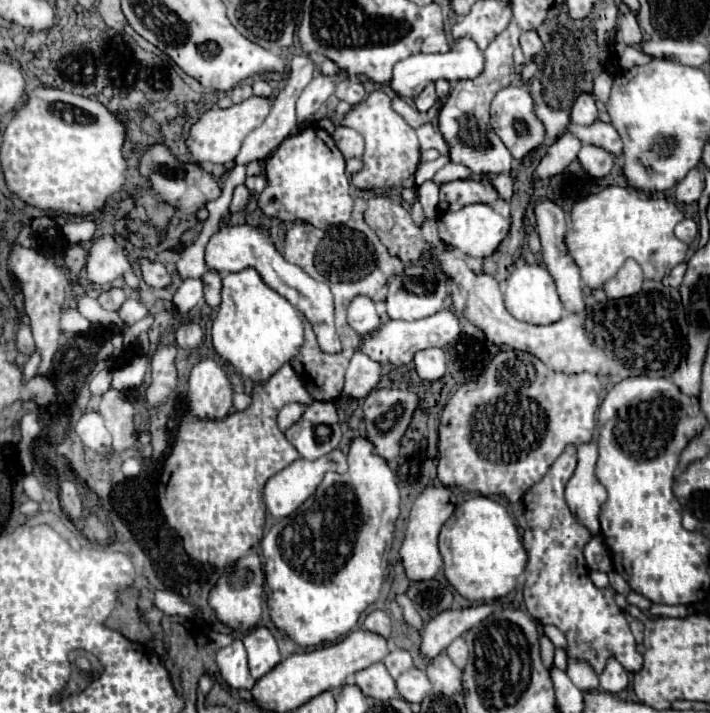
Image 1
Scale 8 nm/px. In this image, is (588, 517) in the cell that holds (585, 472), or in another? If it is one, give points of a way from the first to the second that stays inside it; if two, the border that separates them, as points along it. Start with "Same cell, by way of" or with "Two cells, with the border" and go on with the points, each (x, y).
Same cell, by way of (588, 494)

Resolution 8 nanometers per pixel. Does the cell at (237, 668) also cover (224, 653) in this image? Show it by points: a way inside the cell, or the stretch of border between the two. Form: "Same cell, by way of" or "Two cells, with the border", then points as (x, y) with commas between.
Same cell, by way of (229, 664)

